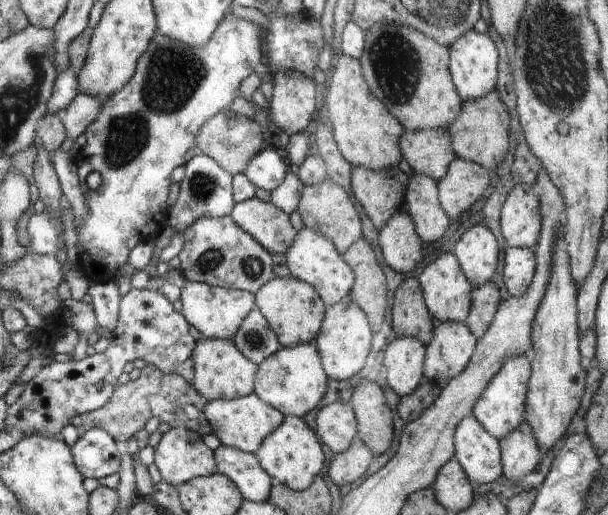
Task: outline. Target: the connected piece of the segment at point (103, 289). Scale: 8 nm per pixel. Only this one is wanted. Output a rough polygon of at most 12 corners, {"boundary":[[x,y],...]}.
{"boundary":[[117,284],[89,286],[99,326],[113,333],[121,298]]}

